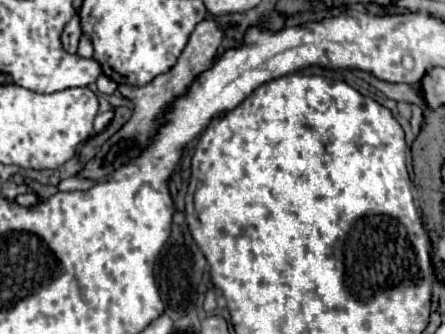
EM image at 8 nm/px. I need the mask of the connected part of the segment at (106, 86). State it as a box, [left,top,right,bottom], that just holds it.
[96,74,118,94]

